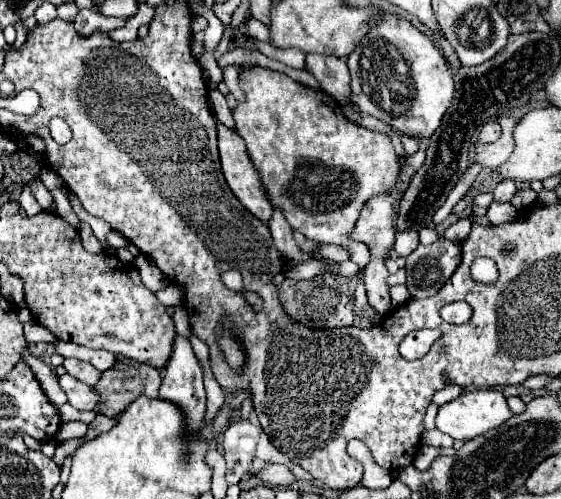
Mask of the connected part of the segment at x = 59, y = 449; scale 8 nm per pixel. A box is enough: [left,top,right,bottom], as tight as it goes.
[52,439,84,465]

